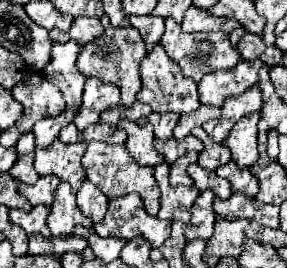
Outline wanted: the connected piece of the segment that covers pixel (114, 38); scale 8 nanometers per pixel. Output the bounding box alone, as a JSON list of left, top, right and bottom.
[77,16,147,106]

